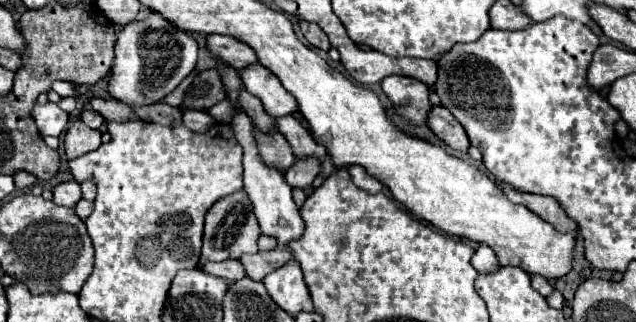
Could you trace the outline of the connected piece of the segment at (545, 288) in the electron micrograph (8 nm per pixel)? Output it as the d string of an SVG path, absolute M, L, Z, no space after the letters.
M532 276L532 286L534 286L544 298L554 292L554 286L552 286L546 278L542 278L542 276Z

